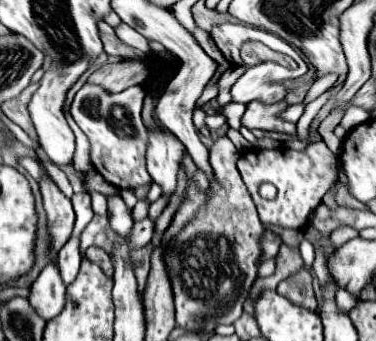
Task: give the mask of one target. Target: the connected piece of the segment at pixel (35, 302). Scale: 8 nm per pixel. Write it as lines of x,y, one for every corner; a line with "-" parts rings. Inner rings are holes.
52,263
46,265
44,271
38,275
38,279
30,285
28,303
44,321
50,321
62,311
64,293
66,293
66,285
58,275
58,267

